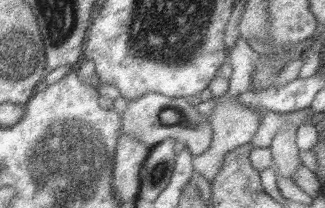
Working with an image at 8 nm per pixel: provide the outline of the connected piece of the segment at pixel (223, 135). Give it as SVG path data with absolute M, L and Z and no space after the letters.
M225 92L223 96L215 98L215 106L211 110L211 114L207 114L207 120L209 120L209 126L211 126L211 132L213 132L213 140L211 140L211 146L207 152L199 154L199 156L193 156L193 172L197 172L203 180L211 182L215 178L215 174L219 172L221 168L221 162L223 162L223 156L249 144L261 124L261 118L265 116L267 110L259 108L259 106L249 106L239 100L239 94L235 96L229 96L229 92Z

